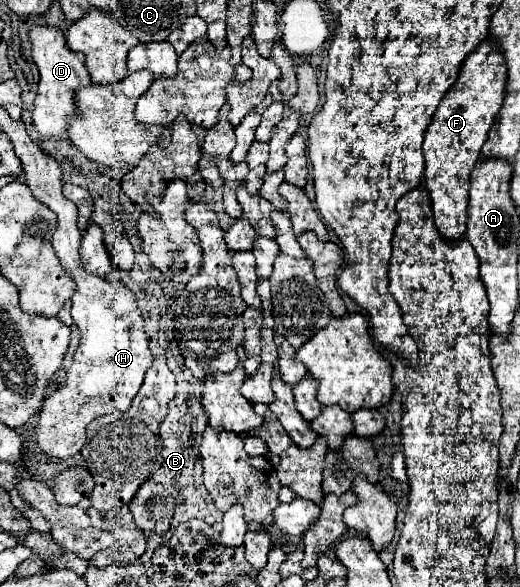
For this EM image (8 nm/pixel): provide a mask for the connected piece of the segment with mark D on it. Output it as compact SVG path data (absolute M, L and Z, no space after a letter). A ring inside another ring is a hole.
M31 26L29 30L29 40L31 40L31 50L33 50L33 62L39 68L41 80L39 80L39 90L37 98L33 102L33 124L35 130L41 134L39 140L67 140L67 122L65 118L75 114L75 104L73 96L79 86L89 86L91 78L85 68L85 54L83 52L73 52L67 46L65 32L57 26Z

